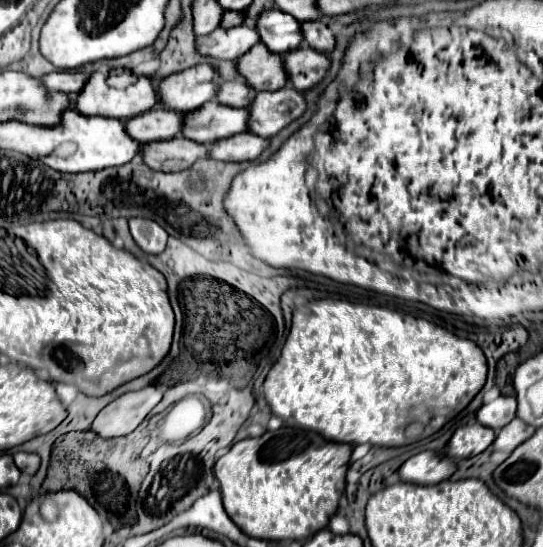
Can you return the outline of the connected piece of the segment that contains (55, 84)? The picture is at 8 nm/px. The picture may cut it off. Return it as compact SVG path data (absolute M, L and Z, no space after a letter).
M50 73L42 77L48 91L66 91L74 95L78 95L84 89L86 79L90 79L90 75L86 73Z

